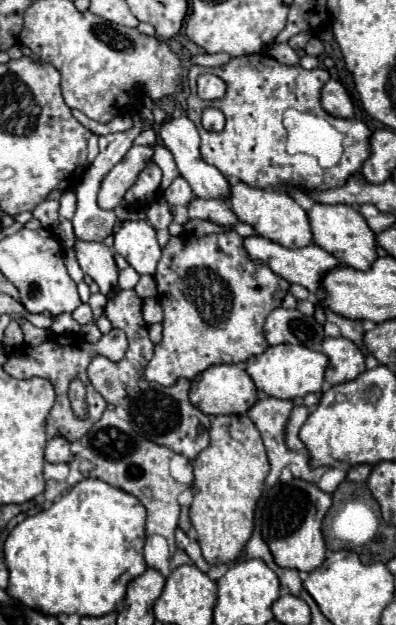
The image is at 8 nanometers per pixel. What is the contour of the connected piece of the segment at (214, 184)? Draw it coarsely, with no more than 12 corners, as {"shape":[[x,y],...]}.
{"shape":[[190,118],[166,120],[160,140],[200,198],[226,198],[228,180],[200,156]]}

